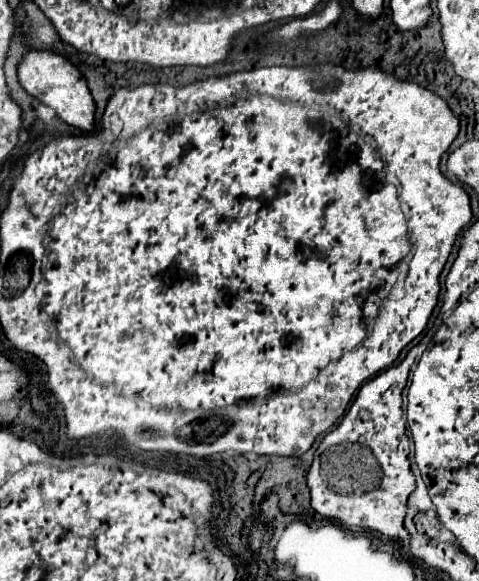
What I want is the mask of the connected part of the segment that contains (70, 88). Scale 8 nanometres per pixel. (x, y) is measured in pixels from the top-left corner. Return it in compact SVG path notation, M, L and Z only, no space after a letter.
M30 50L24 54L24 62L20 62L18 70L20 84L24 90L32 96L36 96L42 104L56 110L56 114L70 126L80 130L92 130L94 128L94 100L90 96L90 90L86 86L84 76L78 72L76 66L72 66L64 56L54 54L50 50Z

